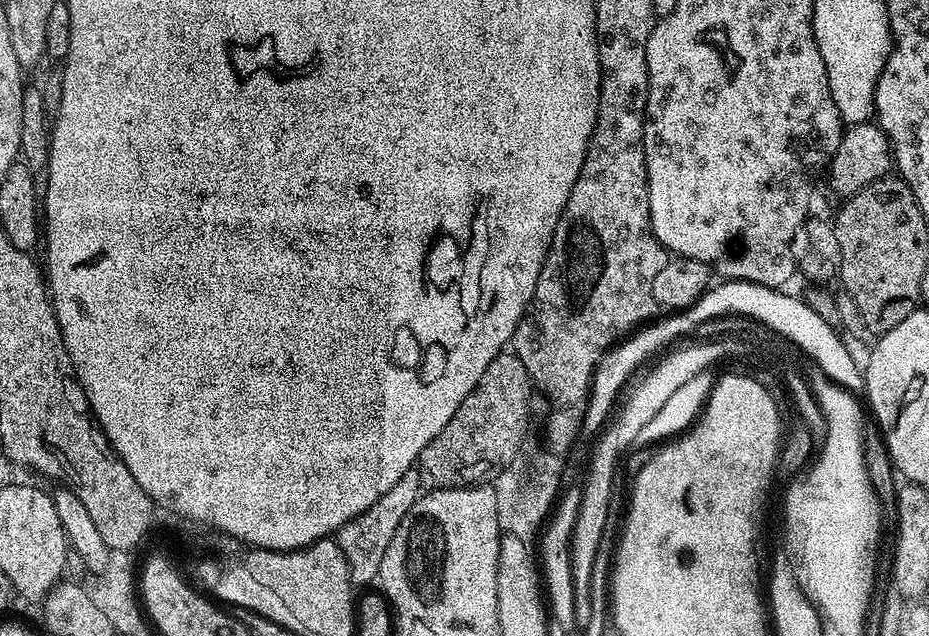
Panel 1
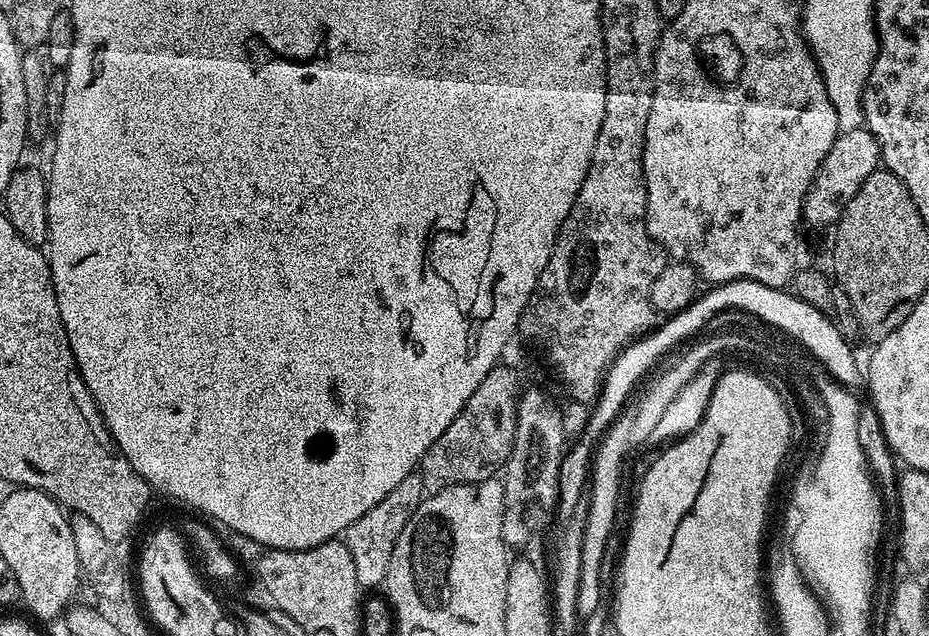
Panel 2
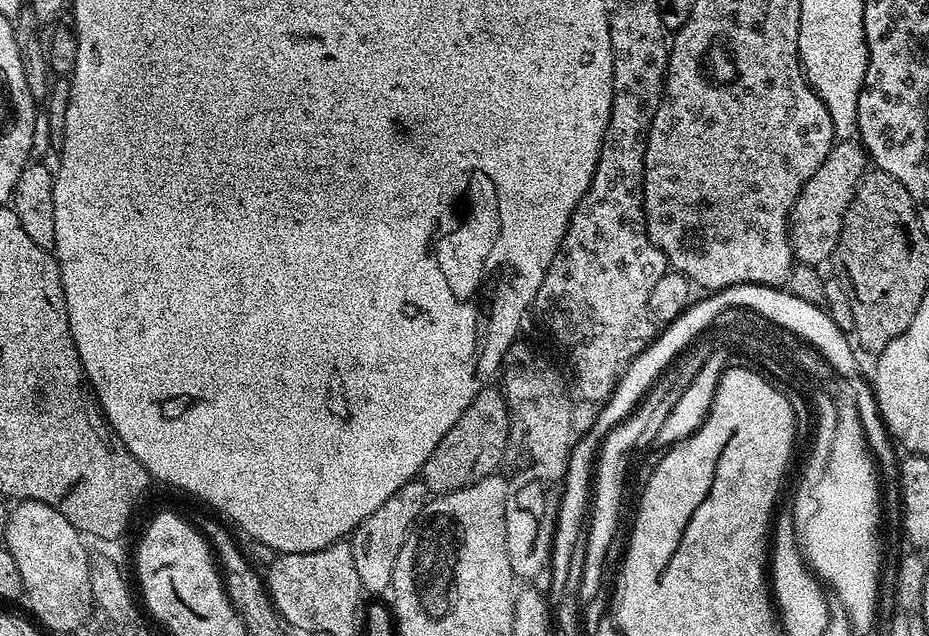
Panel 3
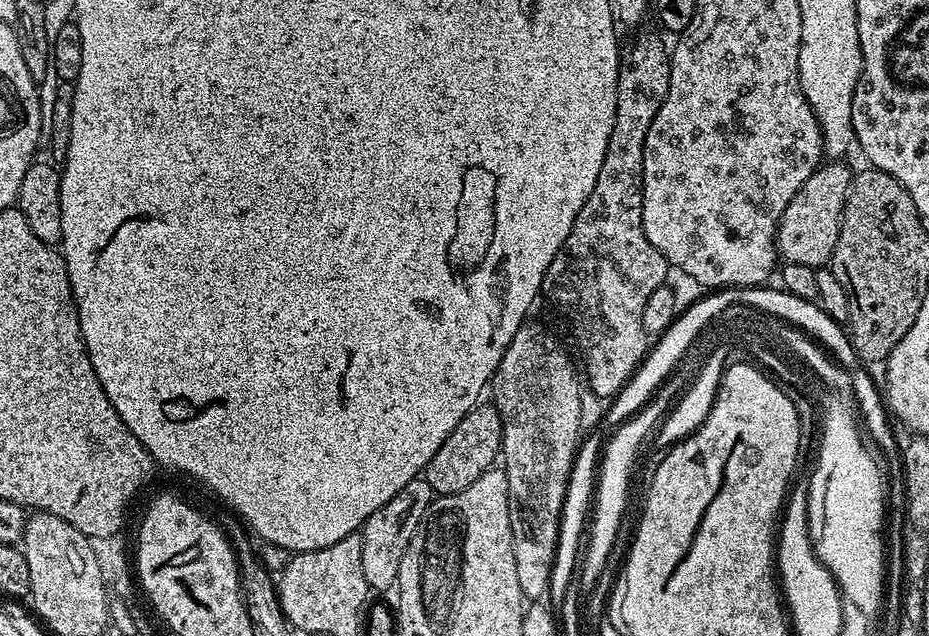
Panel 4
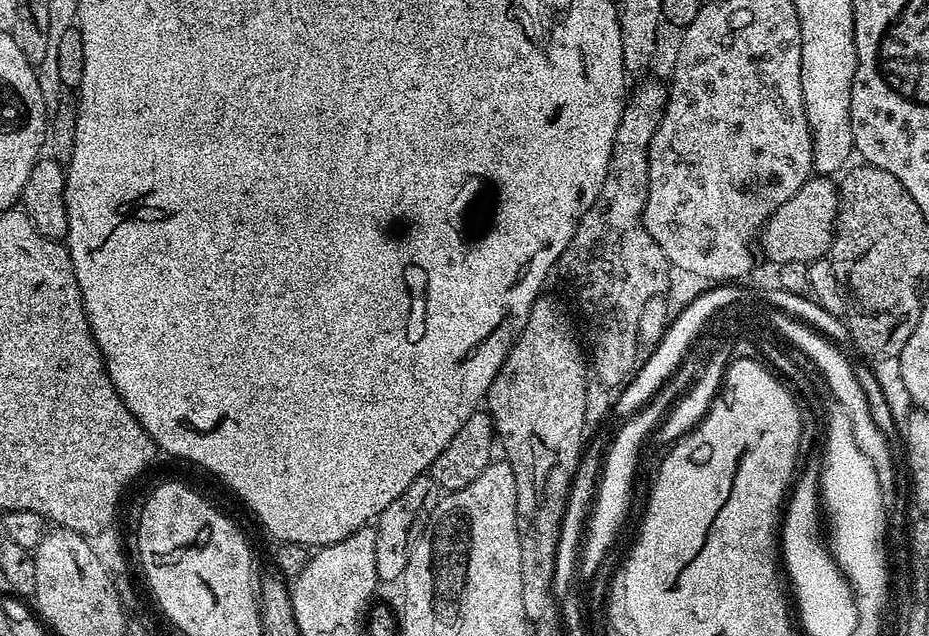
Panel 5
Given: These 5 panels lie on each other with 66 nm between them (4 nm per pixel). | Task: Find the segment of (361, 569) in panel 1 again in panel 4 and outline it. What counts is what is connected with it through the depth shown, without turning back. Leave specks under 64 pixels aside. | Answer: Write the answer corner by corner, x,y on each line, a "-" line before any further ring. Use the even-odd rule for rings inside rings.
417,478
406,482
386,506
374,510
358,535
362,542
362,572
366,574
366,582
373,593
395,589
398,578
398,566
402,566
402,554
406,554
406,546
410,546
410,538
418,530
424,520
428,507
432,505
434,493
430,482

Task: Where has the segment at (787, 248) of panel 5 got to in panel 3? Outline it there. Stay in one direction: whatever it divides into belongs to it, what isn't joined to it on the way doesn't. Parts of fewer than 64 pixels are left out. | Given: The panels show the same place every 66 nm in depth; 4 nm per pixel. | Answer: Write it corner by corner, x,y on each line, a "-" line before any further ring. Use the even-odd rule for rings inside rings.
841,140
833,143
830,154
826,154
826,162
822,162
822,166
814,170
810,182
802,186
802,194
798,194
792,212
788,215
788,241
792,244
793,257
799,263
824,266
831,261
833,245
816,244
816,240
832,242
840,235
846,210
869,164
868,153
856,140

